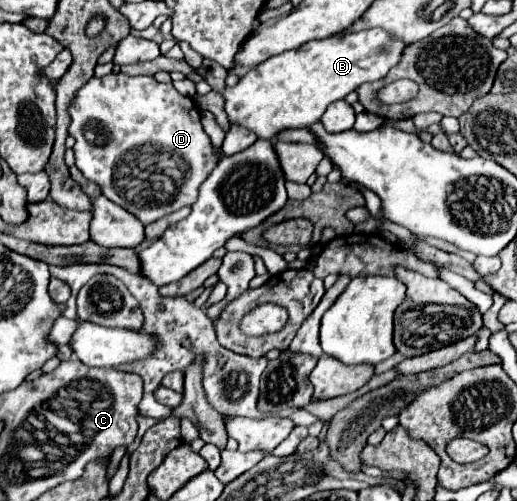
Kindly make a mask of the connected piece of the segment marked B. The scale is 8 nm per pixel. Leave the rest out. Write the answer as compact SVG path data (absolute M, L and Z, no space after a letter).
M366 29L358 33L332 35L320 41L308 41L298 49L270 57L268 61L256 65L256 69L250 69L234 87L226 87L224 99L228 119L254 131L260 139L274 139L276 133L280 133L282 129L308 127L322 117L330 103L344 99L350 91L358 89L366 81L378 81L386 77L386 73L400 61L404 49L406 43L402 43L402 39L392 37L382 29Z

